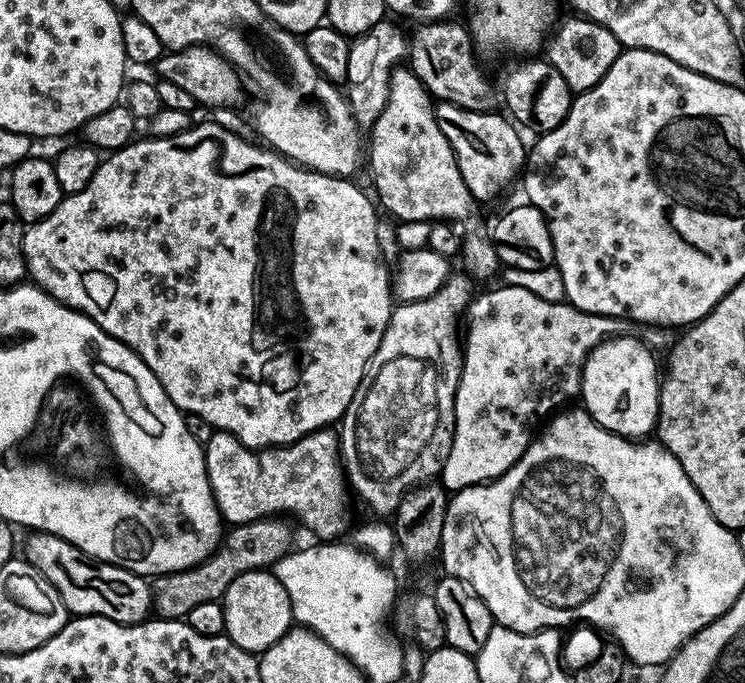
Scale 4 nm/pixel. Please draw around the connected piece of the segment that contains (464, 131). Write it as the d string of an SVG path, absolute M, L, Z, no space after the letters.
M437 103L435 109L438 130L446 134L446 142L450 142L454 150L458 170L462 170L462 182L466 182L473 201L492 200L502 195L526 164L526 144L524 148L523 138L516 133L517 125L507 115L496 112L462 110L453 104L441 103Z

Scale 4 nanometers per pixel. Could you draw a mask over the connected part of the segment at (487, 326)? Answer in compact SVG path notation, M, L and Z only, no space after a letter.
M522 286L499 287L481 296L479 293L466 309L468 329L462 332L462 370L454 402L454 438L439 475L449 493L488 484L506 474L506 470L526 454L541 425L579 397L582 370L590 353L621 331L617 317L583 312L567 302L546 302L546 298L538 298L538 294L522 290Z

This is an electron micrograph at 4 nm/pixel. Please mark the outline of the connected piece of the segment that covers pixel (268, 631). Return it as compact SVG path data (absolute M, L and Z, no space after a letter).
M272 570L238 574L238 578L230 582L230 590L226 590L222 603L224 635L253 654L265 652L294 627L290 597Z

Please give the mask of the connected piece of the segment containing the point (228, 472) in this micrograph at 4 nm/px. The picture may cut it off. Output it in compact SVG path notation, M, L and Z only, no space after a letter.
M331 427L311 432L306 438L285 444L283 448L263 450L247 448L229 432L213 431L212 437L204 445L204 461L220 519L229 525L249 524L265 518L291 518L299 526L314 530L321 542L332 542L343 537L340 535L348 528L350 489L344 475L344 466L340 462L340 438Z

